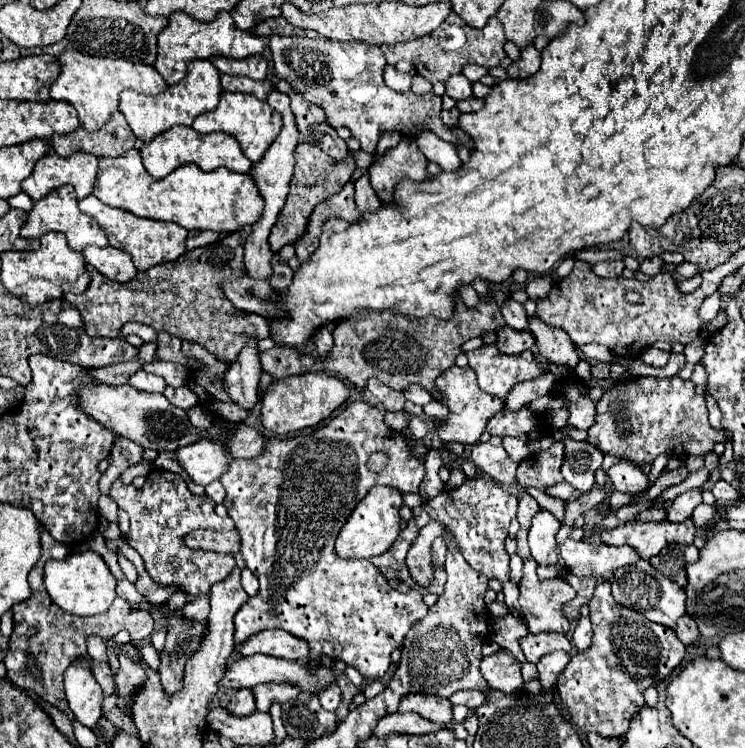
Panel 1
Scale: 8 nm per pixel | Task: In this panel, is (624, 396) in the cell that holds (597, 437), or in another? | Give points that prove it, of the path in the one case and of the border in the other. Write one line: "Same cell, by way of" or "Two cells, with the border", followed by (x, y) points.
Same cell, by way of (609, 424)

